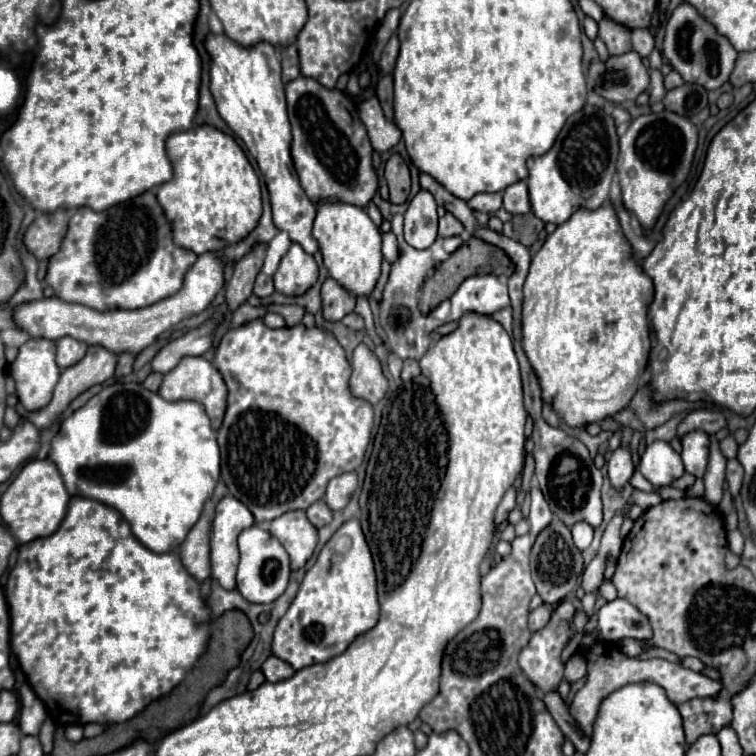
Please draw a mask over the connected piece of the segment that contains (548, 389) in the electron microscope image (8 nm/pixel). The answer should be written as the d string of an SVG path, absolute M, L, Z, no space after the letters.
M604 203L598 209L578 209L568 221L558 225L552 235L548 235L548 239L544 241L540 251L532 257L530 271L528 271L528 277L526 277L526 283L524 283L522 347L526 351L526 357L532 363L534 371L538 373L540 389L542 389L542 401L550 403L554 407L554 411L560 415L560 419L564 423L568 423L570 427L584 427L586 423L602 421L604 417L622 411L630 403L630 399L634 397L634 393L638 389L638 383L640 383L640 377L642 377L642 373L648 365L650 351L652 351L652 335L650 335L650 319L648 319L648 307L652 303L652 297L654 297L652 279L644 273L642 263L632 257L632 247L622 233L622 227L620 227L618 215L616 215L616 207L612 203Z

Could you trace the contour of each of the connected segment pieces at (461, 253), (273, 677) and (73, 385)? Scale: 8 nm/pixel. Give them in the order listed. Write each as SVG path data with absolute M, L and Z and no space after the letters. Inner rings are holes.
M470 237L468 241L464 241L464 245L452 253L446 261L440 263L440 267L436 269L436 273L426 281L422 293L424 293L424 301L430 305L430 309L434 309L436 305L440 305L442 301L450 299L452 293L460 287L460 283L470 277L470 275L486 275L486 273L494 273L494 275L504 275L504 277L510 277L514 273L514 265L512 261L508 259L508 255L504 255L504 251L492 247L490 243L482 241L482 239L476 239L476 237Z
M268 657L266 661L264 661L264 665L262 665L262 671L264 671L264 675L266 675L266 679L268 681L272 681L272 683L276 683L276 681L282 681L282 679L290 679L296 671L292 669L292 665L290 663L286 663L286 661L282 661L282 659L278 659L278 657Z
M92 347L82 361L62 371L52 401L34 413L26 413L28 421L38 425L38 429L48 429L58 419L58 415L70 405L70 401L74 401L74 397L78 397L92 385L108 381L114 375L114 367L114 353L106 351L104 347Z

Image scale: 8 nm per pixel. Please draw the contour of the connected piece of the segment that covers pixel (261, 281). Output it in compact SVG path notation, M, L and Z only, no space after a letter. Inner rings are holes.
M260 271L258 277L256 277L256 283L254 283L254 293L258 297L262 297L262 299L270 297L274 293L274 281L272 281L272 277Z

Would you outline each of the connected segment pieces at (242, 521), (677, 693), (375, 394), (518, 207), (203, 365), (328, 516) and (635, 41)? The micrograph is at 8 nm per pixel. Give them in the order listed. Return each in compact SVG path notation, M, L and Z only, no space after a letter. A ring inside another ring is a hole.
M224 497L216 507L216 517L212 523L210 539L210 561L212 577L224 589L236 589L236 567L238 567L238 535L252 527L256 521L250 515L250 509L242 505L236 497Z
M596 641L594 645L590 645L586 649L586 661L588 661L586 681L584 681L584 687L580 687L578 693L574 695L572 709L570 709L570 715L578 721L578 725L584 729L586 735L592 735L592 727L598 717L598 709L600 709L602 701L610 693L614 693L616 689L620 689L628 683L656 683L666 691L666 697L674 705L694 699L694 697L714 697L722 689L720 681L708 679L708 677L704 677L696 671L690 671L678 663L670 663L670 661L658 659L658 657L654 657L654 659L628 657L622 651L616 651L616 649L610 651L610 647L606 647L606 643L602 643L602 641Z
M364 343L354 349L350 387L356 397L370 401L372 405L376 405L388 389L388 379L382 373L380 359Z
M518 181L504 189L504 209L512 215L530 211L530 197L528 197L526 181Z
M184 357L170 373L164 375L162 387L158 391L166 401L182 401L182 399L190 399L190 401L198 401L206 407L206 413L212 419L212 427L220 429L224 413L226 413L226 383L220 375L218 369L212 367L212 363L208 363L204 357Z
M320 499L320 501L316 501L314 505L310 505L310 509L306 511L308 513L308 519L310 519L310 523L314 525L314 527L324 527L324 525L328 525L330 521L332 521L332 511L330 511L330 507Z
M634 29L632 31L632 45L640 57L648 57L654 49L654 37L648 29Z

